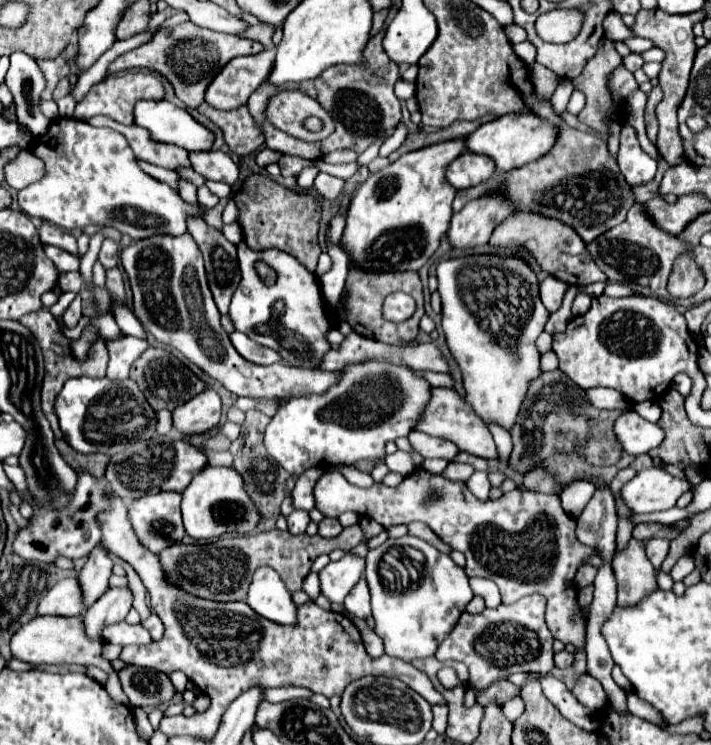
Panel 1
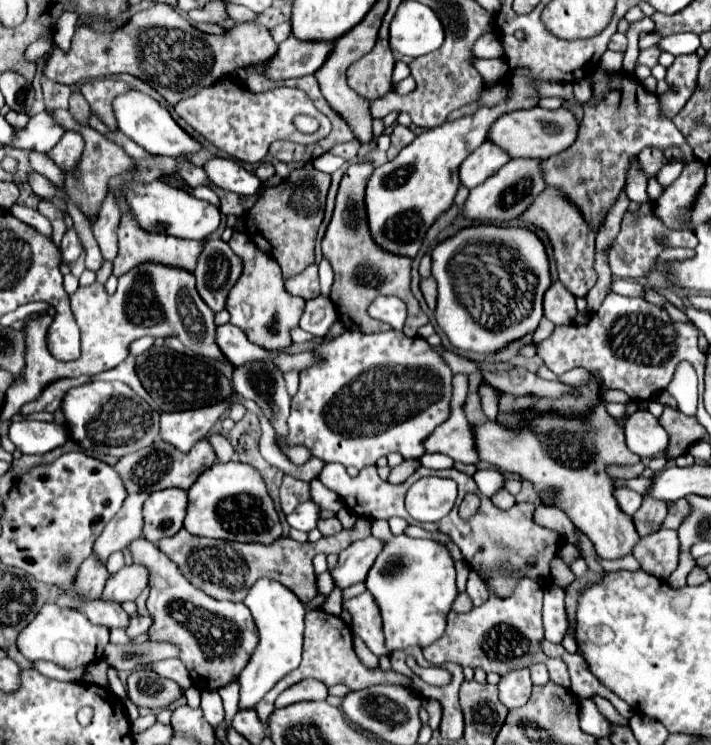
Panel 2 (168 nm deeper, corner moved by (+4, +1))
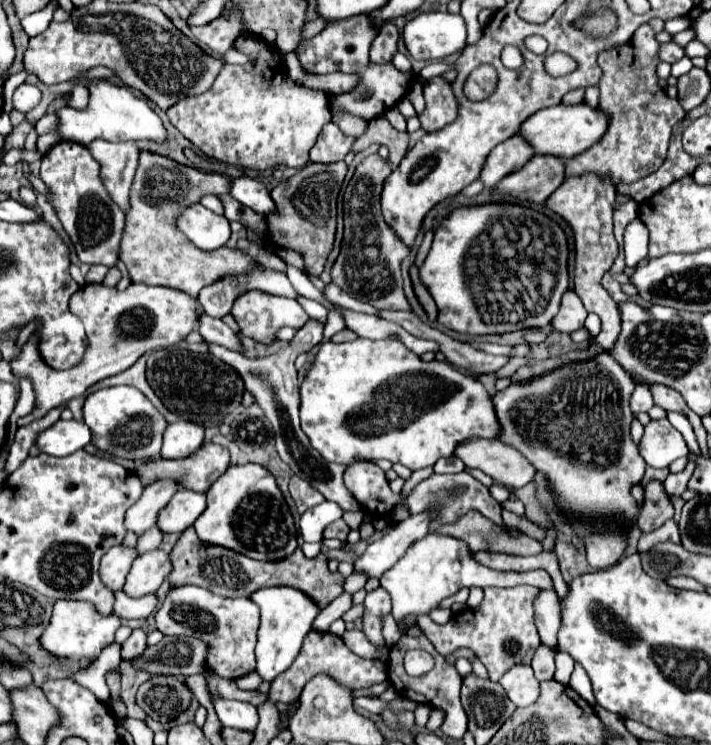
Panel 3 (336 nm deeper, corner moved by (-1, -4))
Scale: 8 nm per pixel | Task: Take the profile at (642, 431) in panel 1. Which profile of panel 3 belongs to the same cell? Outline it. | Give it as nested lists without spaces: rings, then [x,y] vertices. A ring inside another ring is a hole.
[[[659,419],[645,427],[639,453],[651,467],[669,467],[671,461],[687,457],[689,449],[683,435],[667,419]]]

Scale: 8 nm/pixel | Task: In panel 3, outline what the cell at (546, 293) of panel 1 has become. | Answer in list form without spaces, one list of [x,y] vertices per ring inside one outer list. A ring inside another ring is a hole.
[[[569,289],[563,295],[561,309],[559,309],[557,317],[551,321],[551,325],[553,325],[553,329],[557,329],[561,333],[573,333],[583,327],[585,317],[587,317],[587,311],[585,311],[581,299],[577,299],[577,293]]]

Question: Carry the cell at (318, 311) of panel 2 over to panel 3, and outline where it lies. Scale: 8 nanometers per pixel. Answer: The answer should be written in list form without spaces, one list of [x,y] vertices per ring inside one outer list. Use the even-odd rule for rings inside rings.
[[[309,319],[291,339],[289,345],[285,345],[279,353],[273,353],[269,357],[259,357],[259,359],[249,359],[243,357],[235,351],[229,351],[221,345],[207,345],[209,355],[223,359],[231,367],[239,371],[239,375],[245,379],[245,389],[255,397],[259,407],[265,411],[267,419],[273,425],[275,441],[277,441],[277,453],[279,457],[297,473],[301,479],[309,481],[313,487],[317,487],[319,493],[335,493],[335,495],[325,495],[327,501],[337,503],[343,511],[361,511],[361,505],[357,499],[349,493],[349,489],[343,483],[343,473],[347,467],[343,465],[329,465],[309,443],[307,435],[299,427],[299,385],[297,385],[297,375],[293,375],[293,365],[299,353],[309,353],[313,351],[319,343],[323,341],[323,325],[315,319]]]

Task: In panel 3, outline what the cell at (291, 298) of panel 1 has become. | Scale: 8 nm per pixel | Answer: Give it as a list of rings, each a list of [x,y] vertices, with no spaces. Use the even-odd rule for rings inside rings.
[[[247,291],[245,295],[241,295],[235,301],[235,305],[231,309],[231,315],[239,323],[239,329],[241,329],[243,335],[247,335],[251,339],[257,339],[265,345],[275,341],[275,331],[279,331],[279,327],[289,325],[289,327],[301,329],[309,319],[307,313],[303,311],[303,307],[295,299],[277,297],[277,295],[269,295],[269,293],[263,293],[263,291]]]

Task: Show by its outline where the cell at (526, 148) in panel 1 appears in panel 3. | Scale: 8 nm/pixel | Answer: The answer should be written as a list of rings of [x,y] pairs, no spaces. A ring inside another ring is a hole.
[[[585,101],[577,105],[555,105],[549,109],[541,109],[531,115],[529,121],[521,125],[519,135],[523,135],[541,155],[561,155],[563,159],[577,157],[579,153],[587,151],[593,143],[597,143],[609,127],[609,117],[599,107],[589,107]]]

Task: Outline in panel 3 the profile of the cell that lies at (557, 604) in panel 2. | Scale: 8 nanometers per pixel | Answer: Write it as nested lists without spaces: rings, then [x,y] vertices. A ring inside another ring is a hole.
[[[557,651],[555,661],[557,661],[555,681],[559,681],[559,683],[567,685],[567,683],[569,683],[569,677],[571,677],[571,673],[573,673],[575,663],[573,663],[573,659],[569,659],[569,655],[565,655],[565,653],[561,653],[561,651]]]

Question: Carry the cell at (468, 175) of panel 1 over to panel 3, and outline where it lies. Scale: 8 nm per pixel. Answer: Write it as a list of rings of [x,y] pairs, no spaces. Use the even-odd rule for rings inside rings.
[[[515,135],[503,143],[499,143],[485,161],[485,167],[479,175],[485,187],[495,187],[503,177],[513,171],[519,171],[531,157],[535,155],[533,147],[525,143],[521,135]]]

